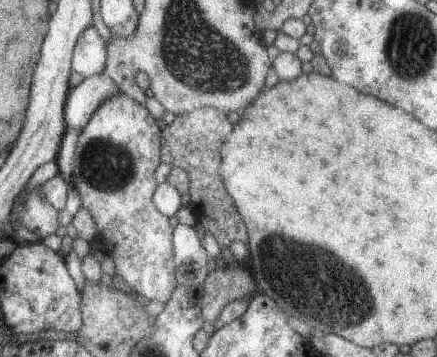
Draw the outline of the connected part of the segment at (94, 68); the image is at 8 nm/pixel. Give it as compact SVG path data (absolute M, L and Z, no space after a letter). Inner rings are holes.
M87 28L76 41L72 51L70 71L82 77L91 77L104 72L106 64L106 46L97 30Z

